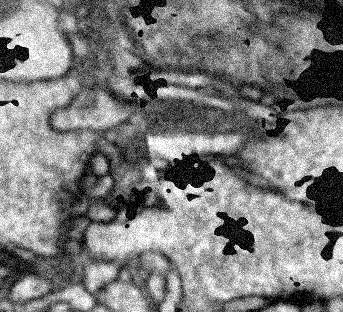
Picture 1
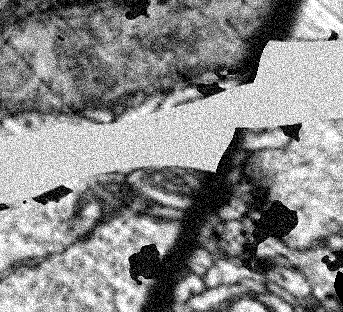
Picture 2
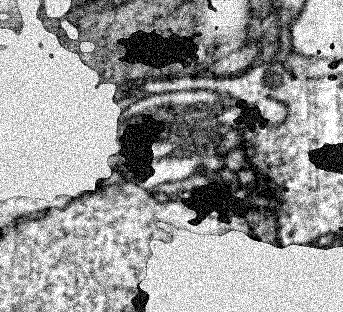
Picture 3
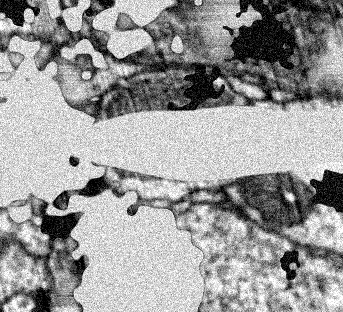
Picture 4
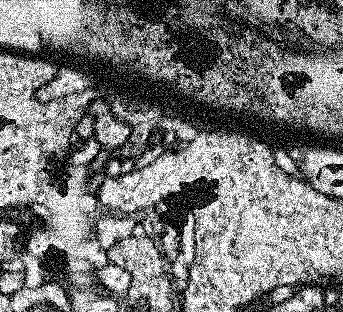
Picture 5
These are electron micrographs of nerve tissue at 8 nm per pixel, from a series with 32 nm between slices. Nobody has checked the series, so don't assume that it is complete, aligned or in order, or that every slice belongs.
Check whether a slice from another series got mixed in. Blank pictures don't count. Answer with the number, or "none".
none

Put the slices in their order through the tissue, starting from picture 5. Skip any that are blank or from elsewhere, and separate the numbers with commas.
5, 1, 3, 2, 4

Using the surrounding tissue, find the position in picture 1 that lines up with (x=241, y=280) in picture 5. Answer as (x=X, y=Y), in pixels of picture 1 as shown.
(x=218, y=283)

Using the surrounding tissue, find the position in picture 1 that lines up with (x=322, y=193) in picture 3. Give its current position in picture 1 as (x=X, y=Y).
(x=12, y=199)

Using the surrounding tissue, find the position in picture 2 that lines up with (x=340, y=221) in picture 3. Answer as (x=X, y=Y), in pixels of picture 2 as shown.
(x=341, y=225)

